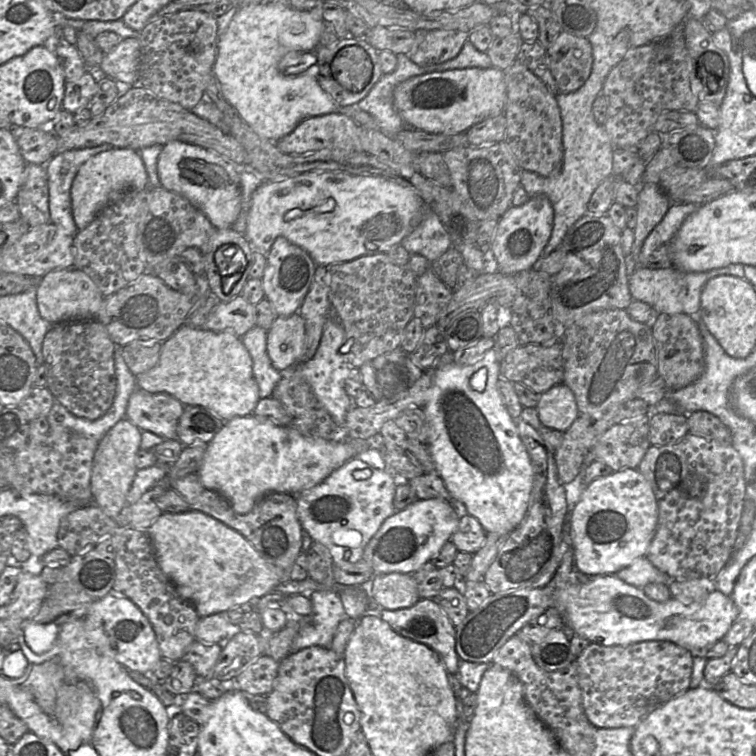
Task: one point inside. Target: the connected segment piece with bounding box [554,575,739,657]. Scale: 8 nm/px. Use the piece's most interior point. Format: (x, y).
(607, 611)

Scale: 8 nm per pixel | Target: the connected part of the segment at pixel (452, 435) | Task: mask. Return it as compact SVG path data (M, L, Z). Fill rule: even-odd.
M492 348L470 365L454 362L437 368L423 409L428 424L428 448L435 472L442 478L449 493L462 502L467 513L475 517L487 533L509 534L523 520L534 480L531 459L515 424L501 398L498 381L499 354Z

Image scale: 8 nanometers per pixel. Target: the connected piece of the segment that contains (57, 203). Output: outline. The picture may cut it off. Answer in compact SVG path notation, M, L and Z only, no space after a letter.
M103 144L91 148L67 150L54 156L45 165L48 180L50 222L65 234L78 232L72 214L71 186L79 168L92 156L112 148Z

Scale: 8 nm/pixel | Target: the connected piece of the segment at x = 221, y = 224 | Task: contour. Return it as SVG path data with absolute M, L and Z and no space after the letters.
M175 140L163 145L157 161L157 172L162 187L186 198L206 216L215 229L226 229L232 226L240 212L241 182L235 164L211 150Z

